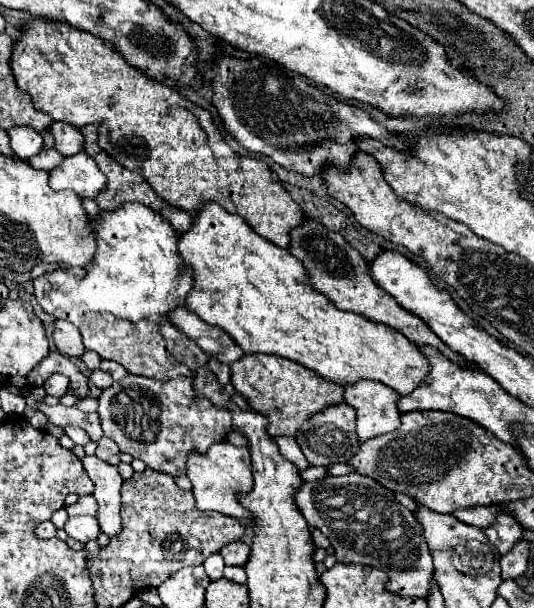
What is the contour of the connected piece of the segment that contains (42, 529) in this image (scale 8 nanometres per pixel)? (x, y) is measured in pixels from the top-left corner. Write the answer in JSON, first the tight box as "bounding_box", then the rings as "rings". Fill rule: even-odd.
{"bounding_box":[35,520,57,538],"rings":[[[45,520],[35,528],[35,534],[37,534],[37,538],[53,538],[57,534],[57,528],[51,520]]]}

